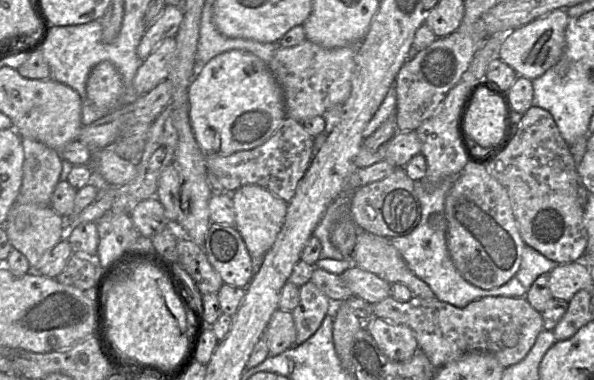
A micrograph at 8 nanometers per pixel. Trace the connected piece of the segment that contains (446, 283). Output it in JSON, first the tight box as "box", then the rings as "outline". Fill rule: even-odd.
{"box":[390,179,527,308],"outline":[[[444,179],[438,185],[428,185],[424,181],[415,181],[414,191],[421,207],[420,222],[411,233],[390,238],[392,245],[398,250],[409,269],[427,283],[440,301],[464,308],[470,302],[482,297],[524,297],[527,289],[515,276],[498,288],[484,290],[467,282],[456,269],[447,246],[447,222],[444,213],[445,197],[452,182],[453,179]]]}

